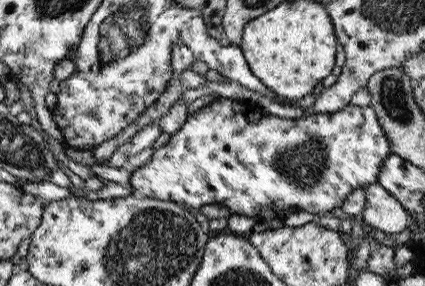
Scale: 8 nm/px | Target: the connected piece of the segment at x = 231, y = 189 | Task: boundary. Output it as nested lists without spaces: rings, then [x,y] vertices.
[[[215,97],[211,102],[201,107],[197,112],[189,114],[183,125],[173,132],[162,147],[151,155],[147,164],[138,167],[130,172],[130,183],[134,195],[137,197],[147,197],[154,200],[175,202],[189,209],[198,209],[201,204],[217,204],[226,207],[231,213],[245,215],[256,222],[262,222],[272,218],[283,218],[286,211],[307,211],[313,215],[323,215],[335,207],[340,207],[346,195],[356,187],[365,187],[368,183],[376,181],[380,165],[389,157],[391,145],[388,143],[383,130],[377,123],[376,113],[369,106],[354,106],[348,103],[342,110],[333,113],[312,113],[308,116],[301,115],[295,119],[285,119],[273,117],[261,111],[256,104],[247,101],[237,101],[231,98]]]

